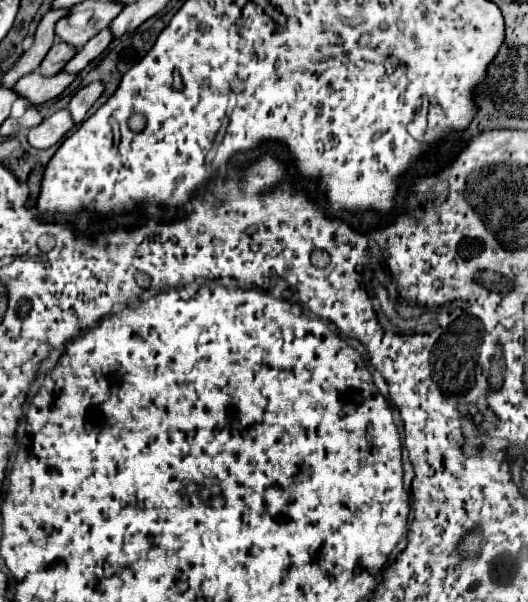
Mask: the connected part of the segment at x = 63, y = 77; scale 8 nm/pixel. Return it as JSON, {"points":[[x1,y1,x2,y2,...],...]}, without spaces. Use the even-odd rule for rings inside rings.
{"points":[[30,73,26,77,22,77,16,85,14,85,14,93,28,99,32,105,42,105,50,99,54,99,56,95,60,95,72,81,76,75,66,75,66,73,58,73,56,77,42,77,40,73]]}

